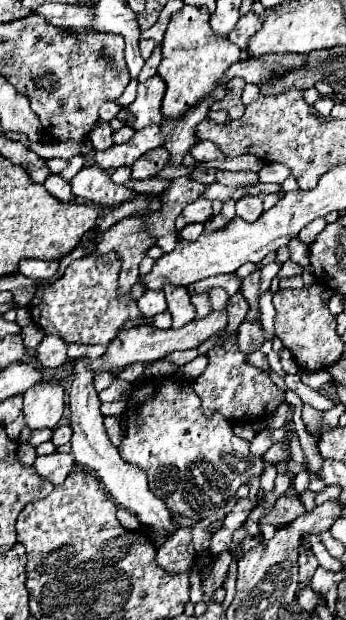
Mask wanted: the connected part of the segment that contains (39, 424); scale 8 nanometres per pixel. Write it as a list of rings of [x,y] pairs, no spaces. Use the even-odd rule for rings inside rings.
[[[41,381],[25,393],[23,413],[27,427],[43,429],[57,427],[63,417],[65,407],[65,387],[59,381]]]

